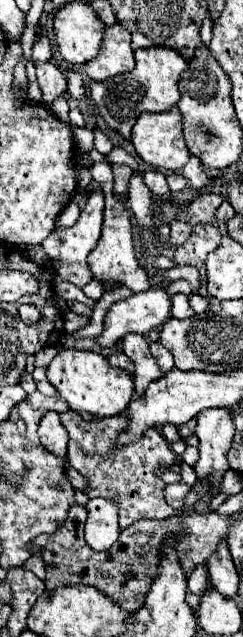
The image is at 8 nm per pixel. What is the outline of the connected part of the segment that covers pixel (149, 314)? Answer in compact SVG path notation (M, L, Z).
M151 288L147 292L139 292L139 294L133 294L125 300L119 300L115 302L105 320L103 320L103 332L99 336L95 336L95 342L99 348L113 348L119 340L123 340L125 334L143 334L143 332L149 332L153 330L155 326L163 324L171 314L171 296L167 294L165 288Z

